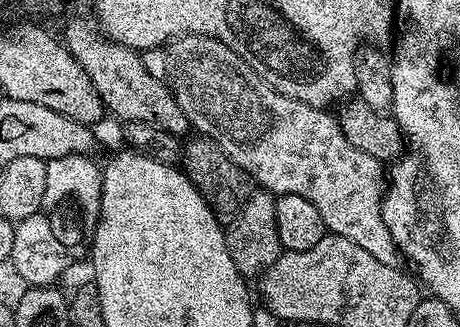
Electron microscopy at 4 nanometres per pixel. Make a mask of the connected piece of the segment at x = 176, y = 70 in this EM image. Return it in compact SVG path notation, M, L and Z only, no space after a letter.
M182 35L168 42L167 54L167 81L173 90L173 97L179 103L183 115L187 115L190 126L200 136L213 140L235 164L249 173L262 190L274 195L303 195L307 203L315 203L319 215L323 215L328 232L343 235L343 239L351 239L351 243L359 243L359 247L375 255L379 263L398 264L397 246L381 214L382 162L347 143L341 124L334 114L332 117L325 109L299 103L275 91L242 57L237 56L232 47L213 37Z

